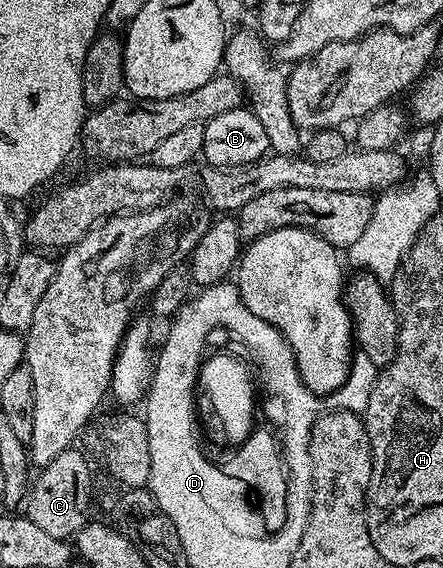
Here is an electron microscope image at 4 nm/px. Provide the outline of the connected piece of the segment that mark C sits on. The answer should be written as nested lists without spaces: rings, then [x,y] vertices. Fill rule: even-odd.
[[[69,448],[58,452],[50,464],[39,467],[26,499],[26,516],[34,520],[34,524],[43,528],[49,536],[68,540],[90,521],[88,505],[91,502],[92,470],[76,448]]]

